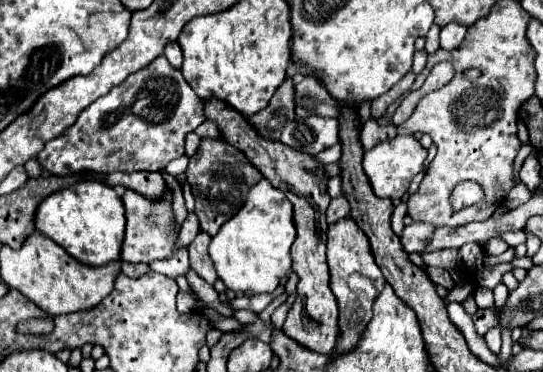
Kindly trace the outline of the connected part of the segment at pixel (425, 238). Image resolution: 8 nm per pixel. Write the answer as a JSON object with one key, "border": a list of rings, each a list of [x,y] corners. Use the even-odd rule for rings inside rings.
{"border":[[[412,223],[412,225],[406,225],[402,235],[400,235],[400,243],[402,243],[402,249],[406,253],[416,253],[416,251],[422,251],[426,247],[426,243],[430,241],[430,235],[434,233],[434,227],[432,225],[426,225],[426,223]]]}

